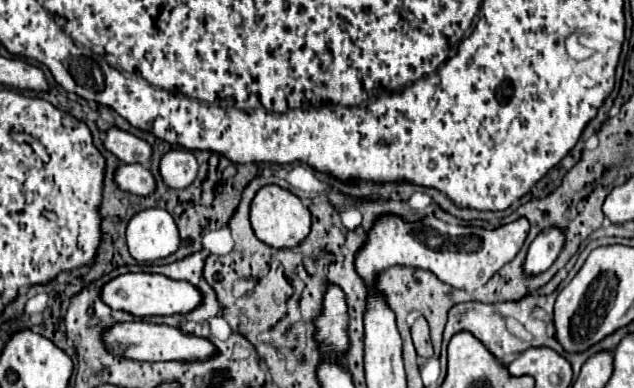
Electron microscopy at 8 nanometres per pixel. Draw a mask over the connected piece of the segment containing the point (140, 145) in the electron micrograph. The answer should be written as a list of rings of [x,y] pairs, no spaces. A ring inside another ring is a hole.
[[[113,127],[107,137],[105,137],[105,147],[117,155],[123,163],[141,163],[147,165],[151,161],[153,155],[153,147],[145,141],[139,139],[127,131],[121,131],[117,127]]]

